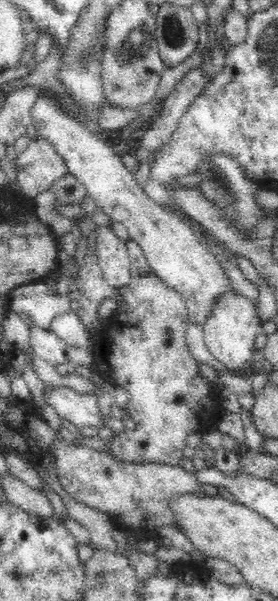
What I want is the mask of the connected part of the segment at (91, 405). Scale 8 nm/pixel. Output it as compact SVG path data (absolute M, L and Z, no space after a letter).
M45 387L43 399L48 406L54 408L59 418L74 424L77 429L85 426L96 426L98 430L104 428L98 399L96 395L89 393L78 393L70 387Z

